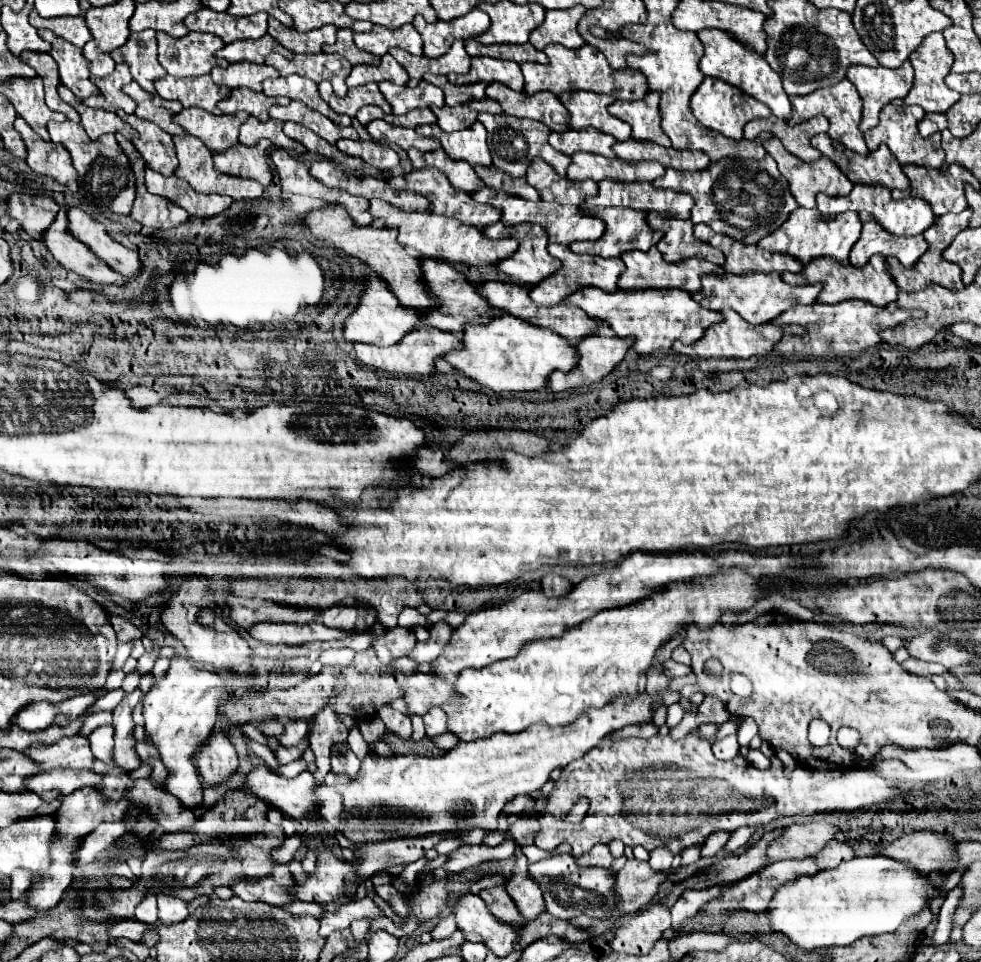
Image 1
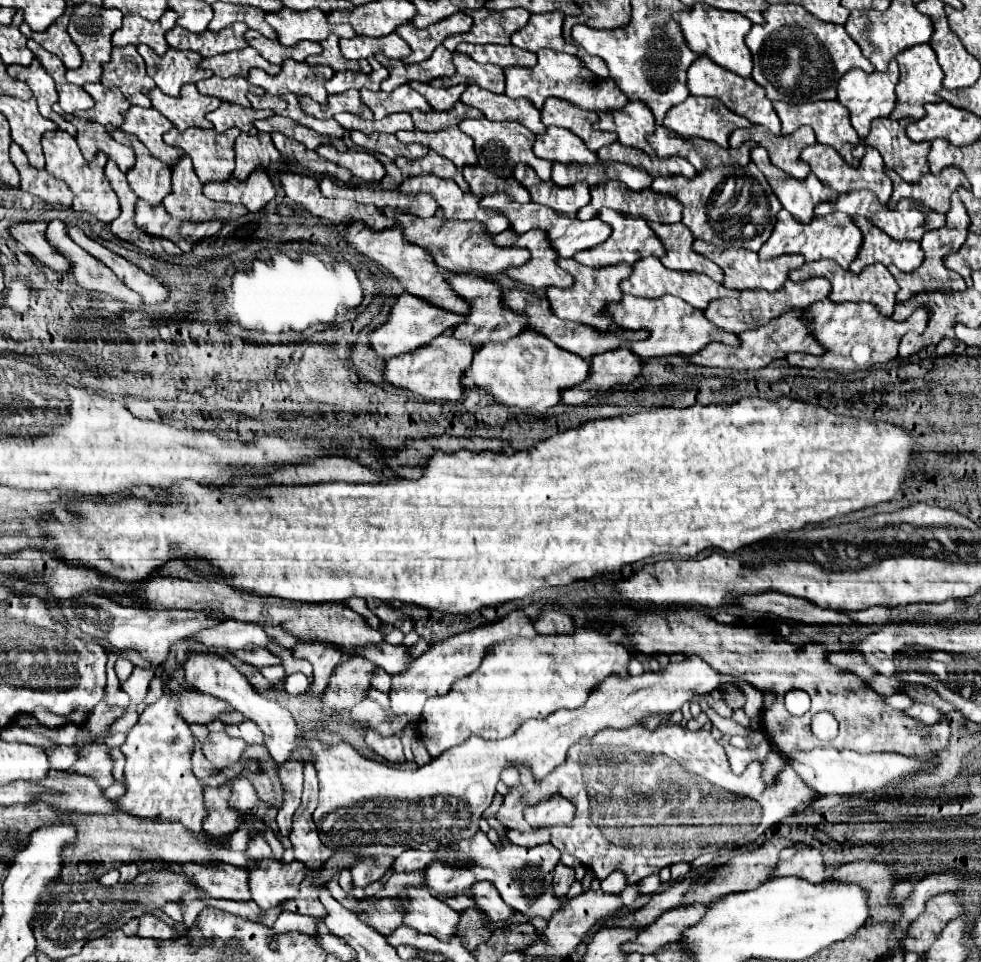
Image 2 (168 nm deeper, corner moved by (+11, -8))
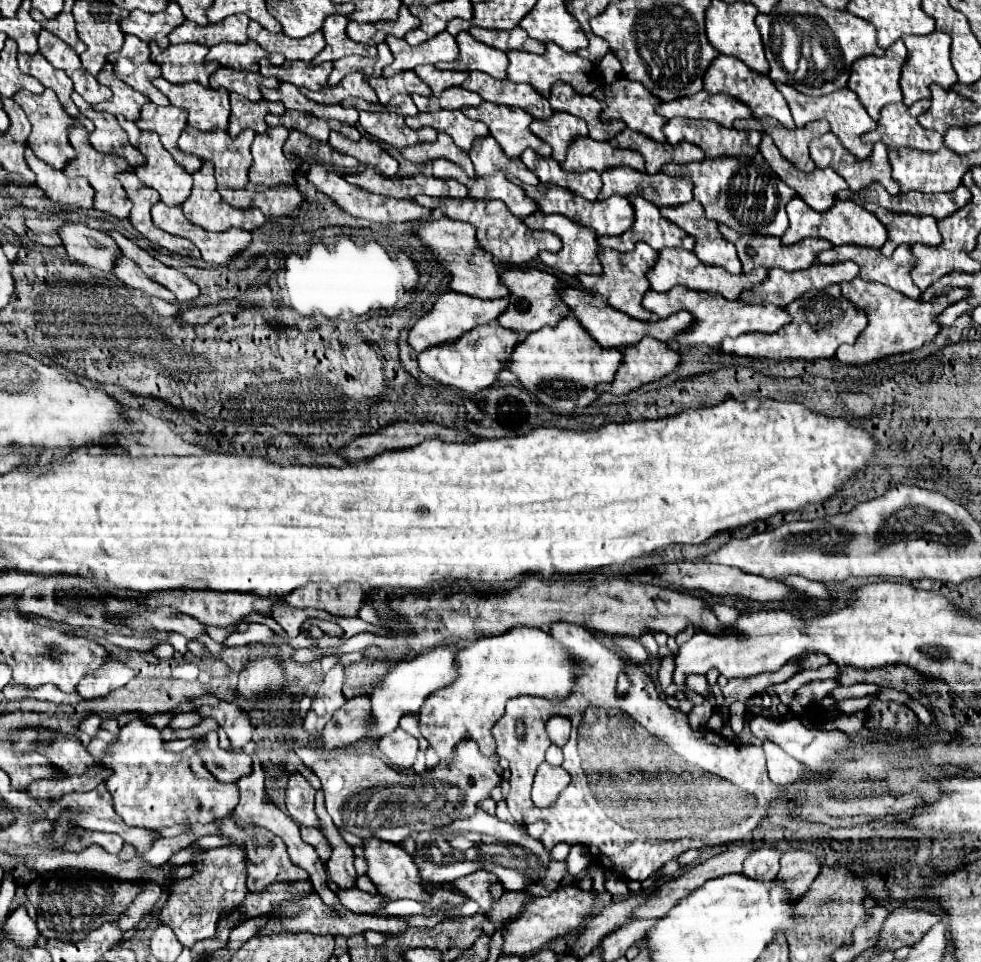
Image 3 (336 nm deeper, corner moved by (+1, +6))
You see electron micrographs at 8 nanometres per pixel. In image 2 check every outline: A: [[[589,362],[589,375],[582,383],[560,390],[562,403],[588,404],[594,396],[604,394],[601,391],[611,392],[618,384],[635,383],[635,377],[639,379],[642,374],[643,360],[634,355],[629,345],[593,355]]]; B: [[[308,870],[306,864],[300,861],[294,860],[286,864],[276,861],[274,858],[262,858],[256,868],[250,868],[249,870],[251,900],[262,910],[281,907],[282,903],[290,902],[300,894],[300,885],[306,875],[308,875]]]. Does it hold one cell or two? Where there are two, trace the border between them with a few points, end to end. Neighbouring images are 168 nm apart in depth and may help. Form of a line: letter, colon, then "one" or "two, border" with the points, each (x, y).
A: one
B: one

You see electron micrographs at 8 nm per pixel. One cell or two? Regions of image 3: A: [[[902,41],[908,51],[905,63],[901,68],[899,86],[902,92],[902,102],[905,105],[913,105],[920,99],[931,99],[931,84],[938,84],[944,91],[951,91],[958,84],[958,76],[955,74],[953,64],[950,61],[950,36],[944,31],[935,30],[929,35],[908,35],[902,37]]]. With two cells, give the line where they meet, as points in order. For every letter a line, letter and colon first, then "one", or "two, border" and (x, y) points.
A: one

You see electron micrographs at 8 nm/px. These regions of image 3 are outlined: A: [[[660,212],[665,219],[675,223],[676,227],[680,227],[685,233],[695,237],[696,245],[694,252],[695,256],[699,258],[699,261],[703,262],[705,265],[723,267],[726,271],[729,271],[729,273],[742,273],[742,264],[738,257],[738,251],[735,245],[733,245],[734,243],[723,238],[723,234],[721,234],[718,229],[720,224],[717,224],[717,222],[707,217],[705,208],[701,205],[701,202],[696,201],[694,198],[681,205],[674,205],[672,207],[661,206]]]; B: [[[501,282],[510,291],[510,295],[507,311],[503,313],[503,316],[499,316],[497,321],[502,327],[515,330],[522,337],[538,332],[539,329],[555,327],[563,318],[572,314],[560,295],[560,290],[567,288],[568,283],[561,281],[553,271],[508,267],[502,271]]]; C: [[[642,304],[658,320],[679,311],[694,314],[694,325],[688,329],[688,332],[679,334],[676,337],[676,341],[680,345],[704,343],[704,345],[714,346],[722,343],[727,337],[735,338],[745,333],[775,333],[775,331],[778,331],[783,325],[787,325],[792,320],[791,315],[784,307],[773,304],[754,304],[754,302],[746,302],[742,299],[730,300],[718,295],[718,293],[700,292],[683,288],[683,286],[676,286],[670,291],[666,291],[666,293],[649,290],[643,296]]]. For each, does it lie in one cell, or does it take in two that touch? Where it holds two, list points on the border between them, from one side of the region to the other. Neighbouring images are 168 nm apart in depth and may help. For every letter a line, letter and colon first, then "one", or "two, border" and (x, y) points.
A: one
B: one
C: one

